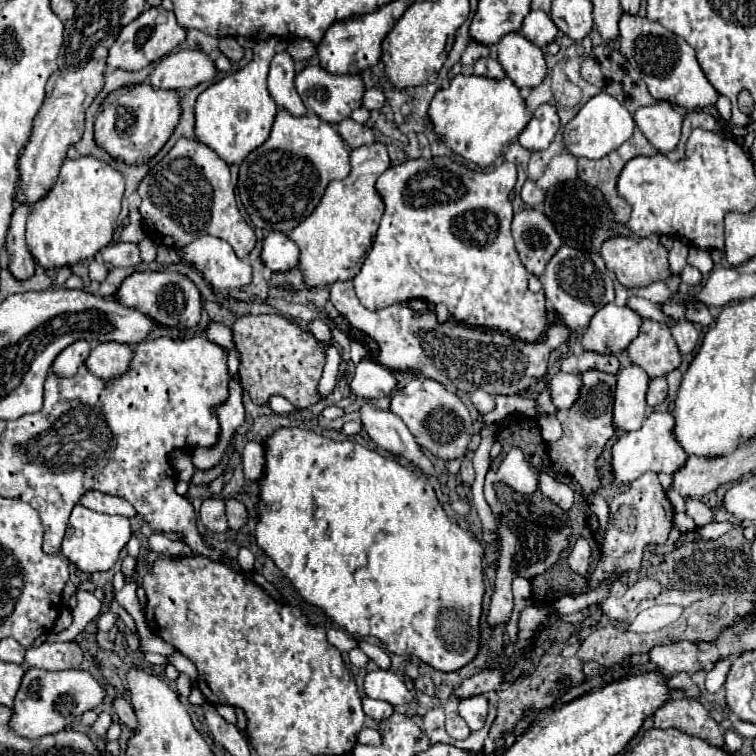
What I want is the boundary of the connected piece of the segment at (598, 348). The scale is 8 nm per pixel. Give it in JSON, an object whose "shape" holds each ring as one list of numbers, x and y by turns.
{"shape":[[606,304,600,308,588,328,582,332,582,348,596,354,618,356,638,336,642,316,628,306]]}

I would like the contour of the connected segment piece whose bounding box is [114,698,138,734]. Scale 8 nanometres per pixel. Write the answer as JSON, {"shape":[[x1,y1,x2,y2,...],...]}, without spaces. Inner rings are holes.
{"shape":[[116,698,116,700,114,700,114,710,116,710,120,722,122,722,124,726,128,726,128,730,134,734,134,732,138,730,138,720,136,720,136,714,134,714,132,704,130,704,128,700]]}

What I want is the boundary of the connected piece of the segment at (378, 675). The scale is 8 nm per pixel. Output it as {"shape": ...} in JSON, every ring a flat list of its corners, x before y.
{"shape":[[388,670,368,672,364,678,364,694,374,700,384,700,392,706,406,704,412,700,412,694,406,684]]}

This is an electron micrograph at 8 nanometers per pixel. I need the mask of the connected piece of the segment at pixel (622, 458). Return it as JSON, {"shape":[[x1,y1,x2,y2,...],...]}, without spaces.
{"shape":[[652,412,640,430,628,432,622,436,614,448,612,448,612,466,614,466,614,478,618,484,626,484,636,480,640,474,652,470,652,472,666,472,674,474,682,464,686,464,686,452,682,452,682,446,678,440,674,440,674,416,670,412]]}

